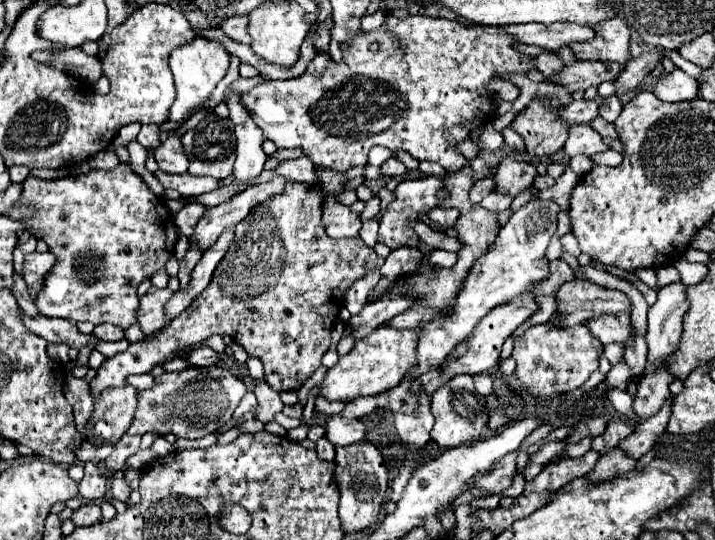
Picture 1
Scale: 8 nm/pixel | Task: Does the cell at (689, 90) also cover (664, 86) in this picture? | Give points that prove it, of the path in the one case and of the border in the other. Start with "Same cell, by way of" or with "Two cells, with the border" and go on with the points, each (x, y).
Same cell, by way of (675, 90)

